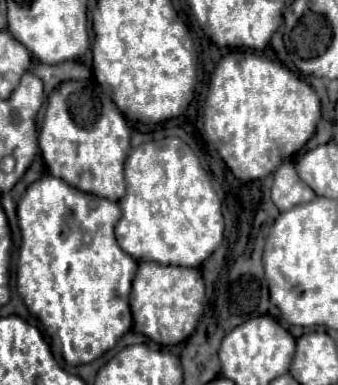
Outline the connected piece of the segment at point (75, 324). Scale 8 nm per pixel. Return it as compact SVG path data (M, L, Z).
M45 175L25 191L17 205L17 217L23 235L17 271L19 295L23 297L27 309L37 317L38 327L44 339L48 339L52 354L61 368L95 361L105 351L113 349L117 339L133 326L129 293L137 261L133 261L115 241L115 225L121 219L119 205L103 197L81 193L63 179Z

